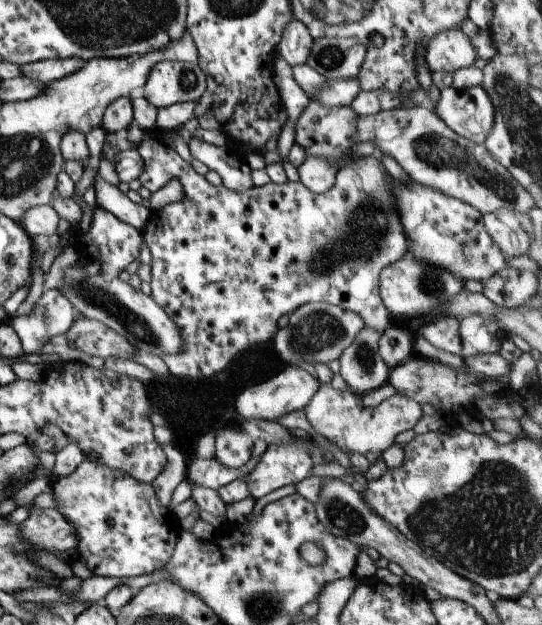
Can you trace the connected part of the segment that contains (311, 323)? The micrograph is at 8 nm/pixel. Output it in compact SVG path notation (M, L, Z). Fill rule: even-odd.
M326 302L308 303L289 314L288 325L280 327L274 336L274 345L282 361L290 367L300 365L300 362L329 365L354 343L354 338L358 337L364 326L357 313Z

